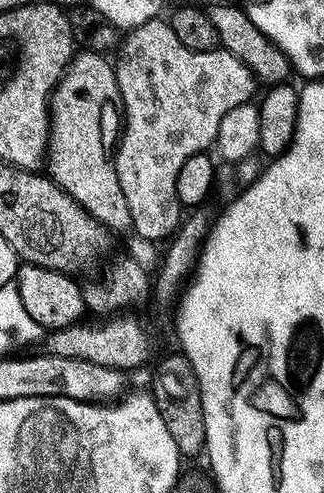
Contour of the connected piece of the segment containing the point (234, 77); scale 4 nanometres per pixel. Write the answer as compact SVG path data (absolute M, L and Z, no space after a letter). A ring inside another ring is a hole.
M157 16L140 26L131 27L123 35L118 47L120 59L115 59L116 79L120 89L122 107L122 133L114 151L118 184L122 184L122 196L126 196L126 208L130 208L131 233L148 242L171 239L180 227L182 207L178 200L178 172L186 160L195 154L213 149L218 136L218 124L230 108L253 101L258 79L230 51L217 48L198 52L186 48L178 36L174 36L171 21Z

